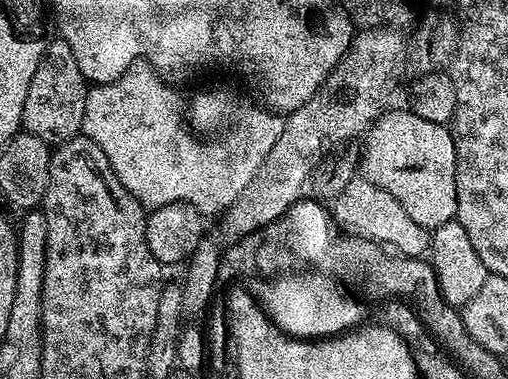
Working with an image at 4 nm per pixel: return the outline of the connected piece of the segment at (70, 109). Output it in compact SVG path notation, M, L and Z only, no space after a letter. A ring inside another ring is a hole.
M53 37L50 46L51 49L41 58L36 71L30 76L20 120L27 133L49 144L59 144L81 133L80 116L84 106L86 80L71 52L65 48L63 38Z

